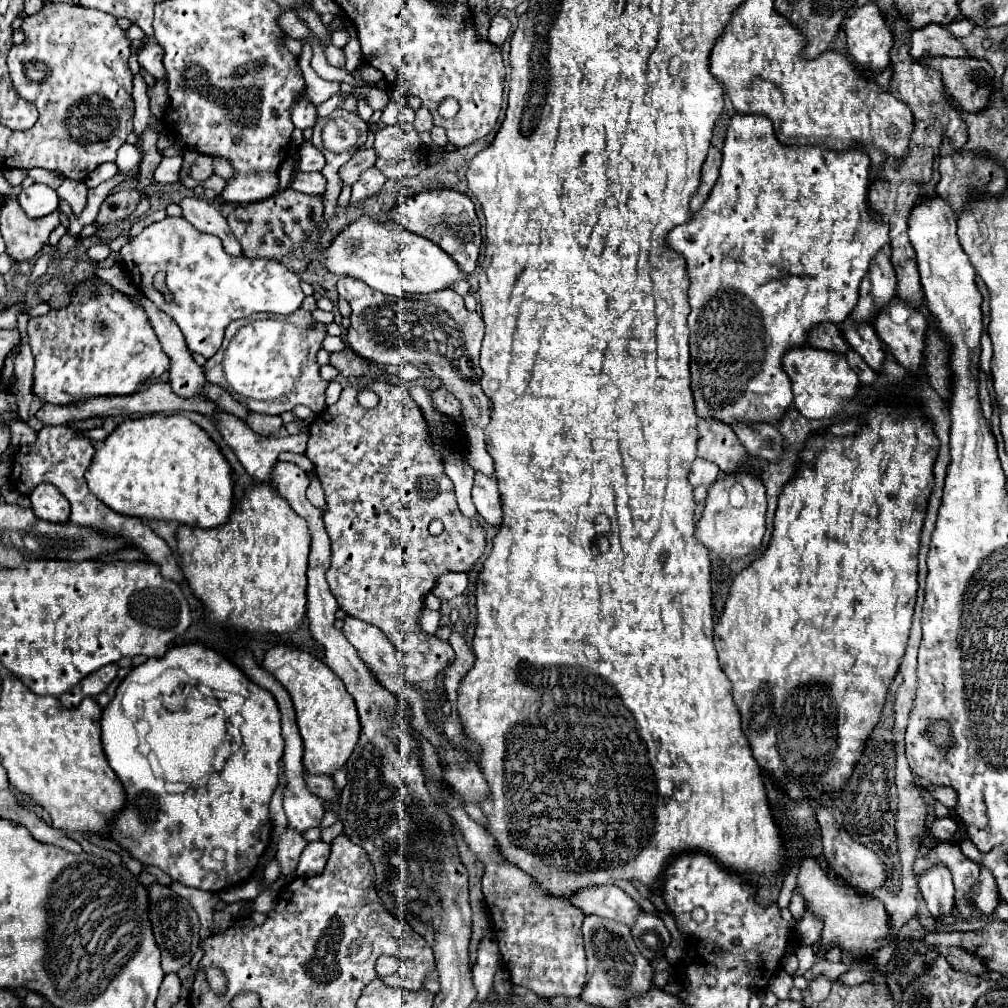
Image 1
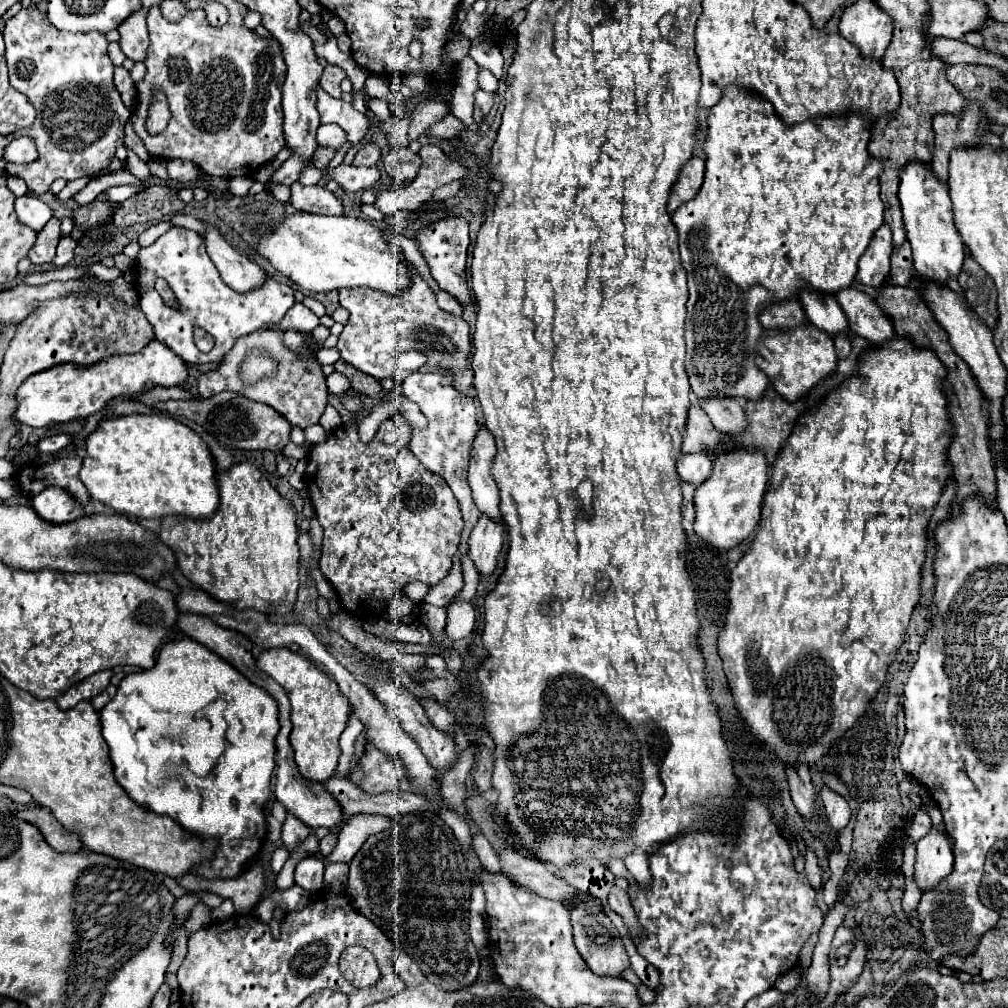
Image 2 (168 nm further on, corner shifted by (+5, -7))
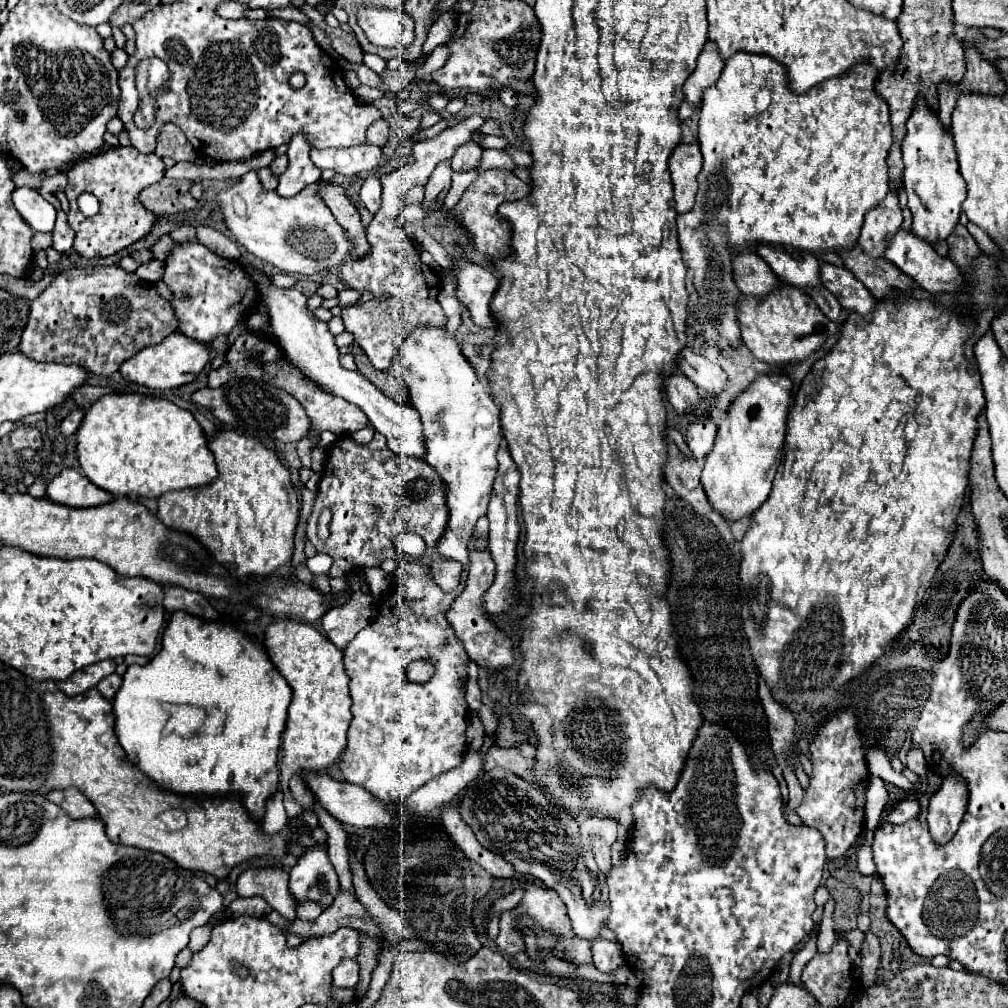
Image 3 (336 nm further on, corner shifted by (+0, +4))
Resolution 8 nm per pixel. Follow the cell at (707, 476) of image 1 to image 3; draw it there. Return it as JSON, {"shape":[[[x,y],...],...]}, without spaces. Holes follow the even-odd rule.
{"shape":[[[708,414],[704,420],[690,422],[686,430],[686,444],[690,446],[696,460],[704,460],[706,454],[712,450],[716,438],[716,420]]]}

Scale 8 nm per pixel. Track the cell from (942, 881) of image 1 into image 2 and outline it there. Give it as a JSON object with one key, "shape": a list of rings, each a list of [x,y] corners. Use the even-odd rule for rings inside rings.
{"shape":[[[935,827],[917,843],[917,861],[913,881],[925,893],[939,885],[953,871],[953,851],[947,837]]]}

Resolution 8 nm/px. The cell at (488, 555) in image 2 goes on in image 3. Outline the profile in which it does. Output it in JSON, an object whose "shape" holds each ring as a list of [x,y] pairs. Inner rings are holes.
{"shape":[[[488,552],[470,554],[470,574],[468,574],[466,586],[464,586],[462,594],[456,596],[450,610],[446,612],[446,620],[454,628],[456,638],[462,640],[464,650],[470,654],[470,660],[474,660],[480,668],[490,670],[490,672],[492,670],[504,670],[504,668],[510,668],[514,664],[512,640],[496,628],[496,624],[490,620],[490,614],[482,606],[482,602],[484,602],[482,596],[494,582],[494,574],[496,574],[494,570],[496,570],[496,566],[494,566],[494,560]]]}

